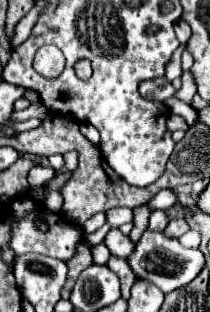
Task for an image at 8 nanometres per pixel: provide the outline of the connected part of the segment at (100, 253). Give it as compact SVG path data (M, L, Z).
M104 243L90 247L90 251L92 251L92 257L94 257L94 263L106 265L106 261L108 261L108 257L110 257L110 251L108 251L108 247L106 247Z

